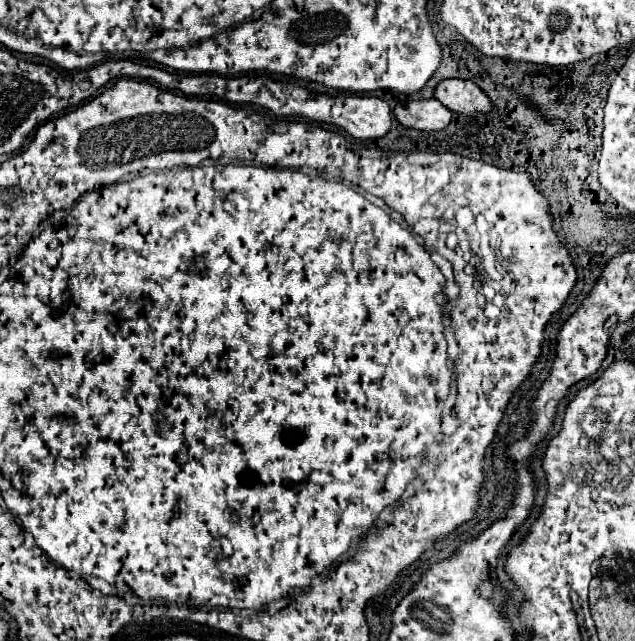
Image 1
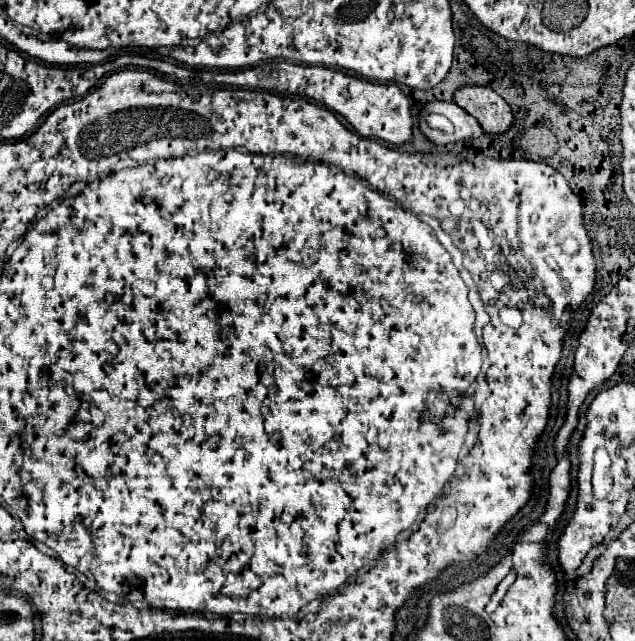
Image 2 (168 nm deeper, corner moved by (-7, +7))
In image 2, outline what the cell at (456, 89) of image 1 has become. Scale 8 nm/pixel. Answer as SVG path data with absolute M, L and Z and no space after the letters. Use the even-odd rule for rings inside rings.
M462 85L454 93L454 103L474 115L486 133L504 133L512 125L510 105L490 87Z

